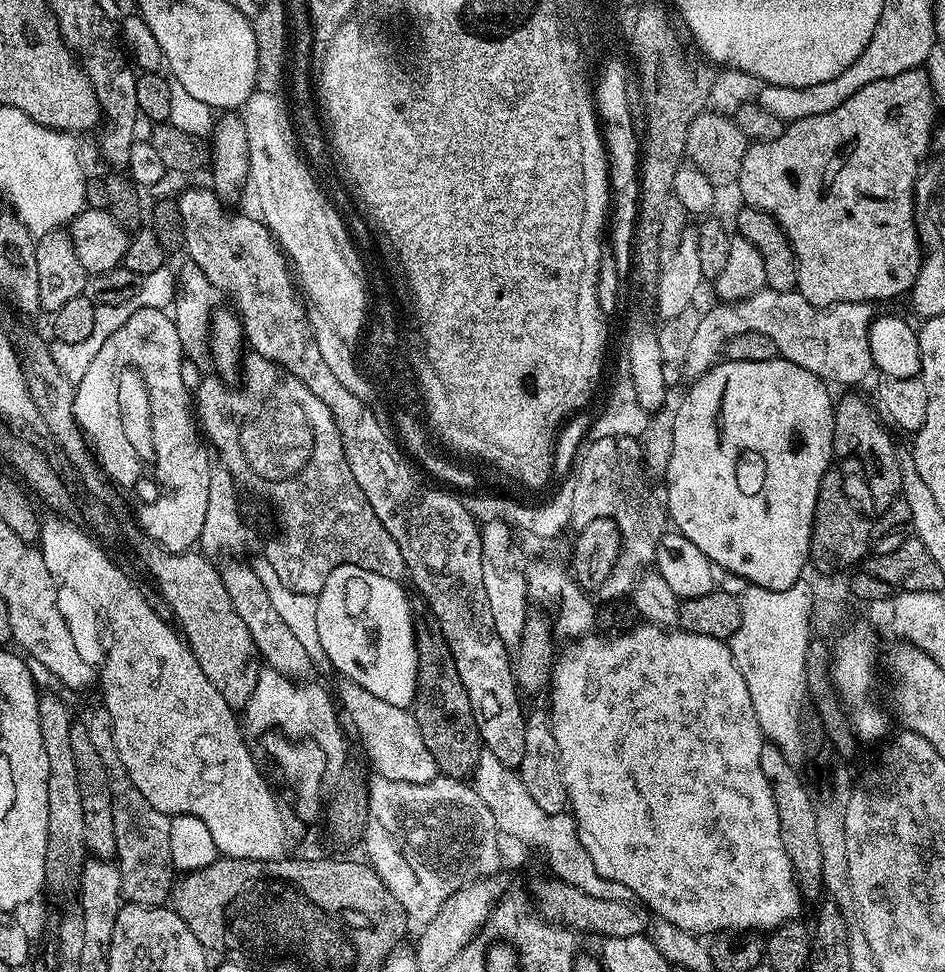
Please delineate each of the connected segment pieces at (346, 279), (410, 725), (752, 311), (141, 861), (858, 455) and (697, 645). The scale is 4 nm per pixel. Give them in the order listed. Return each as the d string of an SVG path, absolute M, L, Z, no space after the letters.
M257 90L244 103L242 115L246 126L250 188L256 191L259 215L294 267L303 293L308 294L307 299L312 299L317 310L328 319L327 327L341 339L352 342L356 335L359 337L365 331L369 311L366 267L348 237L348 228L339 210L320 189L315 174L300 157L302 145L296 139L289 109L280 98L277 93Z
M341 679L339 683L344 712L348 715L349 722L356 727L356 732L364 743L364 752L372 763L372 772L376 776L408 783L429 783L437 777L434 754L426 750L426 742L422 742L422 730L415 715L408 708L390 706L390 702L382 702L378 694L362 690L362 686L358 686L353 680Z
M765 286L745 300L716 304L701 315L697 332L682 362L682 368L690 378L708 372L719 361L725 342L746 332L766 334L783 359L802 366L829 385L860 386L856 384L873 375L868 341L868 328L874 319L871 303L834 304L830 308L820 308L808 302L798 291L778 292Z
M96 706L82 716L86 732L90 734L90 742L94 750L98 750L98 758L106 765L106 774L110 774L110 790L114 802L114 834L116 835L116 854L114 863L120 870L120 894L127 903L145 904L151 908L163 905L171 897L174 883L174 869L170 858L170 817L165 812L154 810L146 798L130 782L126 774L126 766L122 766L122 758L118 758L118 746L114 746L114 722L110 722L110 714L103 706Z
M859 391L849 392L852 393L842 397L841 400L839 397L834 404L836 413L834 414L832 451L837 457L853 456L854 459L860 460L861 466L864 467L864 476L868 479L869 494L880 503L880 506L887 506L902 492L902 474L904 473L902 456L896 453L896 444L888 433L889 425L882 419L881 413L875 407L872 409L856 393Z
M640 622L619 634L589 634L569 644L572 645L561 654L560 661L555 661L550 672L550 719L554 742L558 742L570 813L576 820L577 836L585 847L587 858L594 864L594 870L602 878L621 883L626 890L632 890L637 901L649 913L666 922L674 922L674 926L701 938L707 937L707 932L723 934L764 930L760 928L773 930L795 921L800 916L802 893L796 884L786 846L782 846L772 787L766 774L762 774L762 746L766 743L766 737L754 714L754 702L750 702L746 678L742 678L742 670L738 670L727 643L718 638L706 638L706 634Z

